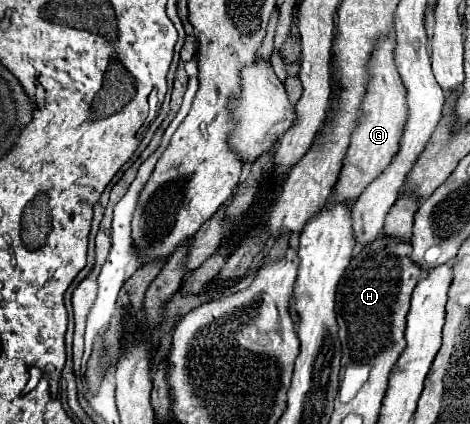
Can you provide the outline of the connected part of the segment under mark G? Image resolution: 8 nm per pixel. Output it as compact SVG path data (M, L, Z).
M385 37L371 55L371 61L369 61L371 79L367 85L367 95L361 105L363 115L359 117L357 129L351 135L351 145L343 161L339 181L335 185L333 197L337 201L357 199L363 193L363 189L385 169L385 165L391 163L393 155L399 149L399 137L403 133L403 125L407 119L407 105L405 105L405 87L401 83L401 77L393 61L393 47L395 47L395 41Z

